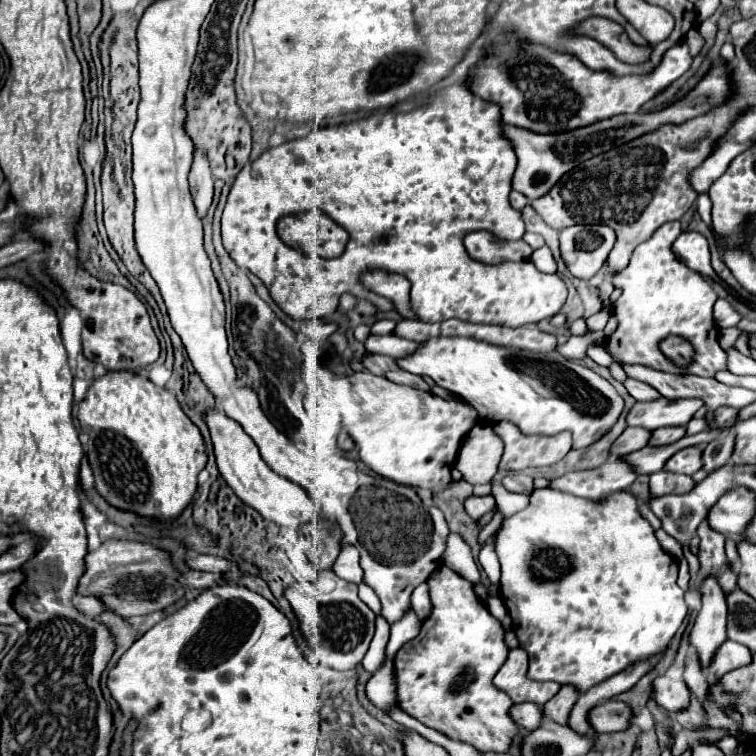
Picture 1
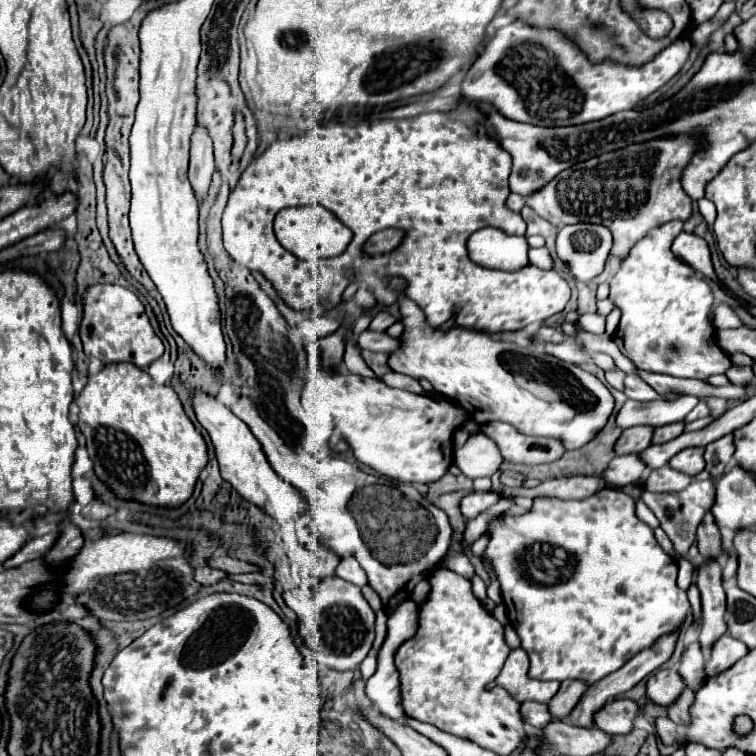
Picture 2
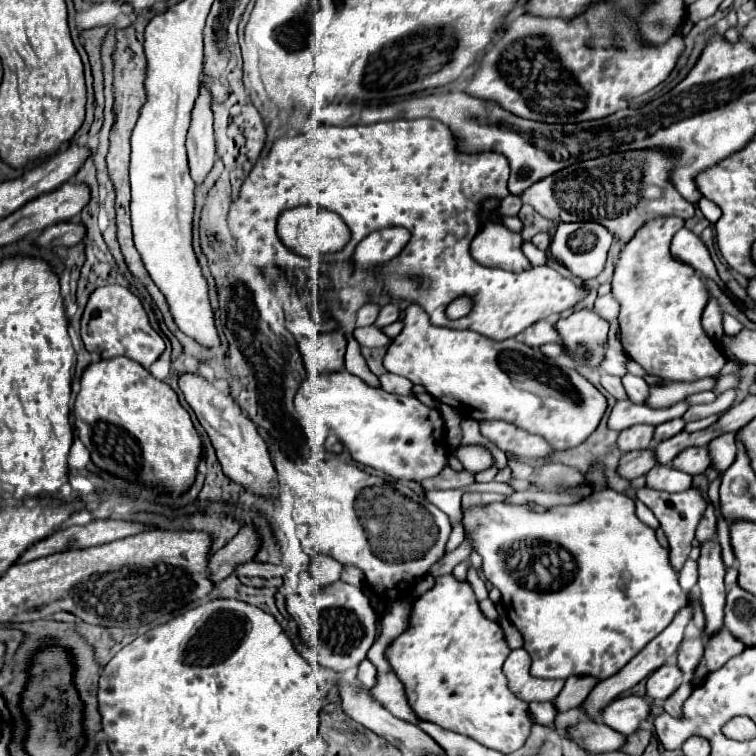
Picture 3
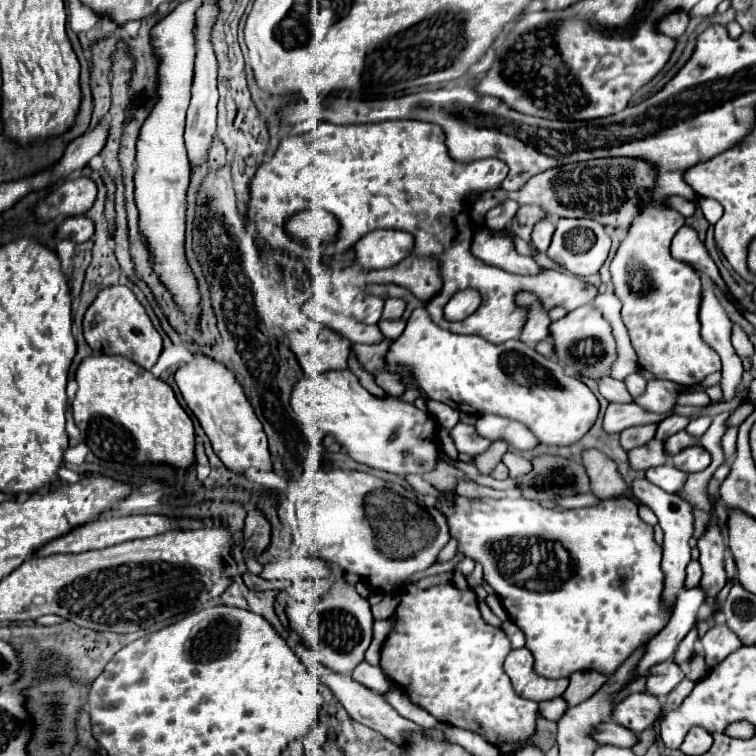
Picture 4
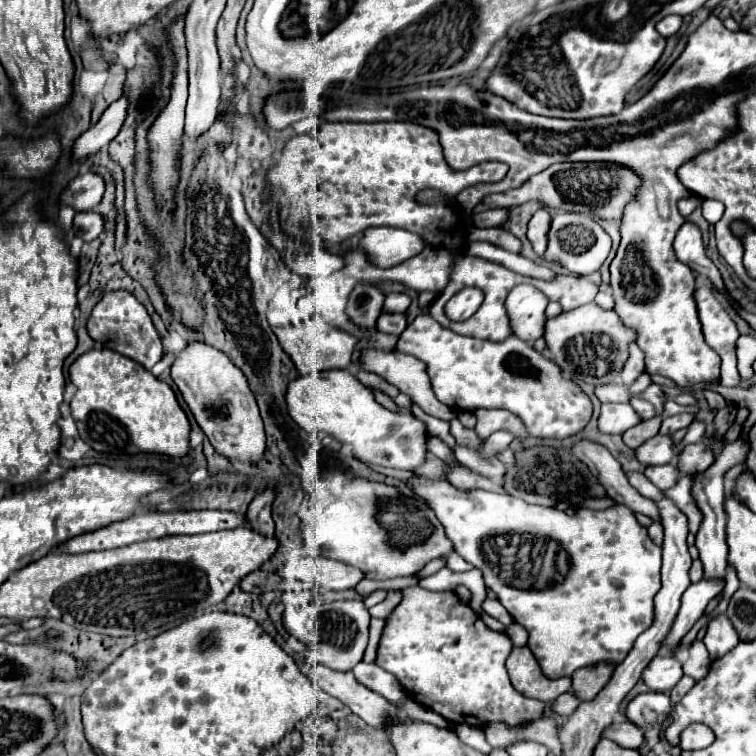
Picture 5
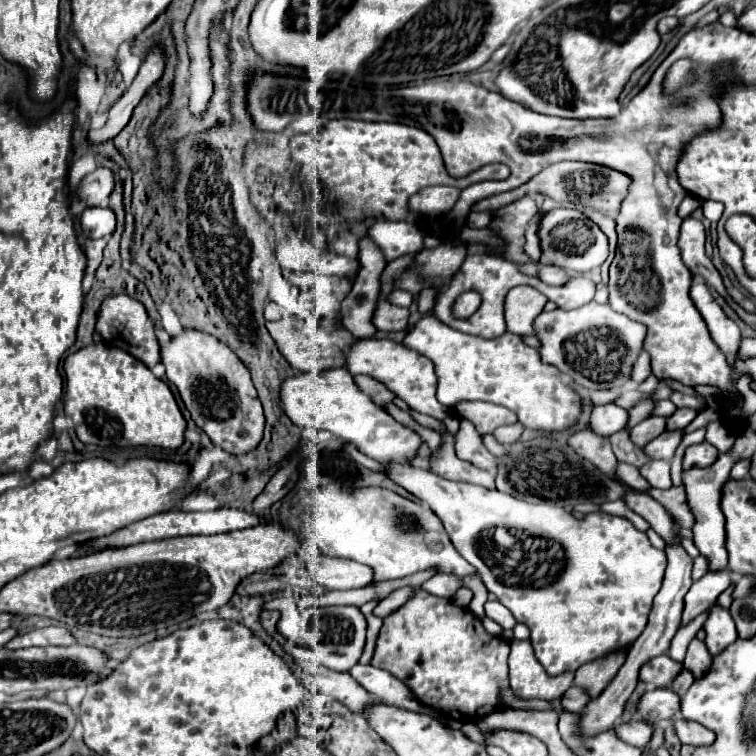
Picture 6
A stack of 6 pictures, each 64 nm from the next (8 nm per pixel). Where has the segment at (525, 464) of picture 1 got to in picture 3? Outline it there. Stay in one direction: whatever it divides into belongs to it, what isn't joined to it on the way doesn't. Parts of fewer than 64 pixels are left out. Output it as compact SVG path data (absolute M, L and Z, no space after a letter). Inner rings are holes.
M484 420L480 422L480 432L484 438L494 442L502 452L512 454L516 458L548 458L554 448L544 442L544 438L528 434L510 422L500 420Z

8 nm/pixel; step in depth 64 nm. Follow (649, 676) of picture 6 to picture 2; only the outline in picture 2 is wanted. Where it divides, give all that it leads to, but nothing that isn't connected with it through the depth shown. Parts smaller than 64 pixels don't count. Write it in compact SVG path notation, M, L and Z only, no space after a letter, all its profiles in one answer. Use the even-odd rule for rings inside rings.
M660 670L648 678L646 688L652 702L668 708L672 706L672 702L676 702L676 698L680 698L684 690L684 680L672 670Z

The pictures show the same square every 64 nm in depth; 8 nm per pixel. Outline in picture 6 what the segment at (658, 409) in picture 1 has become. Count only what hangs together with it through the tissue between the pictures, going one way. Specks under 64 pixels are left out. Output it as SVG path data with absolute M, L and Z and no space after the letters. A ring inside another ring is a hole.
M618 404L596 406L590 418L590 426L600 436L610 436L628 426L628 410Z

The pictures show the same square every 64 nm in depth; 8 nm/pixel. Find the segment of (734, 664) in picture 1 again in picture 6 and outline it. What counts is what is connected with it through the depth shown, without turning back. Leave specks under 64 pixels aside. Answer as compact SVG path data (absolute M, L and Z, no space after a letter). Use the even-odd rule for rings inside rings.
M720 606L710 608L710 616L704 622L704 630L706 630L706 640L704 642L706 642L708 652L712 656L724 652L730 646L730 642L738 640L736 626L734 626L734 620L732 620L730 612L726 608L720 608Z

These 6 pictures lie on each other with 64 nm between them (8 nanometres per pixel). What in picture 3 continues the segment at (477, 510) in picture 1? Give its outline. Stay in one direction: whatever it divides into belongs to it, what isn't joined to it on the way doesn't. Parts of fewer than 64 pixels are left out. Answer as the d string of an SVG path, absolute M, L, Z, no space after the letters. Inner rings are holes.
M464 494L462 508L470 510L470 508L478 508L478 506L488 506L488 504L500 502L500 500L504 500L502 494Z

